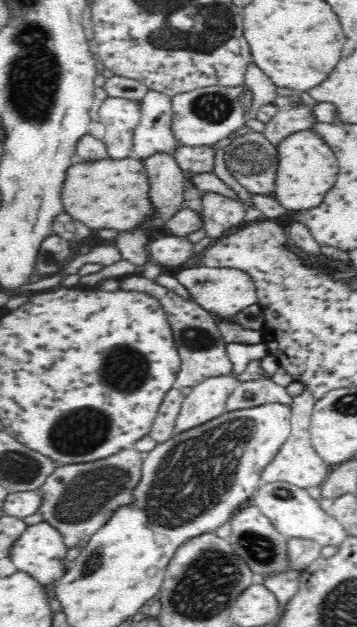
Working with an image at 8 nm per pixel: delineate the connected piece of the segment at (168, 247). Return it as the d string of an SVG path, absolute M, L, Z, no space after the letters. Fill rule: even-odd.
M161 236L148 244L151 261L172 270L185 265L195 255L193 253L193 243L185 237Z

